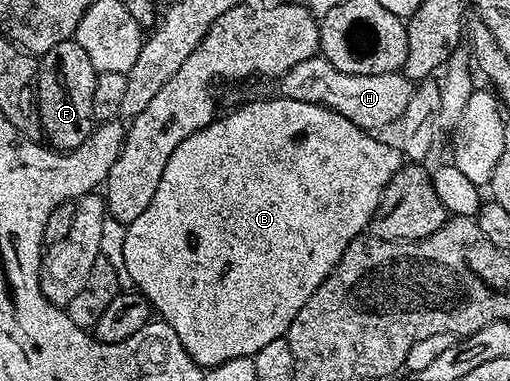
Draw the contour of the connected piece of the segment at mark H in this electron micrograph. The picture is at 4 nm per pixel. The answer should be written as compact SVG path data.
M324 56L308 58L303 60L303 64L295 64L295 68L281 75L279 85L280 97L326 106L327 109L347 116L347 120L370 132L381 132L377 130L399 121L400 118L402 121L406 117L415 87L401 72L371 76L339 72L339 68L335 68L335 64L328 62Z

